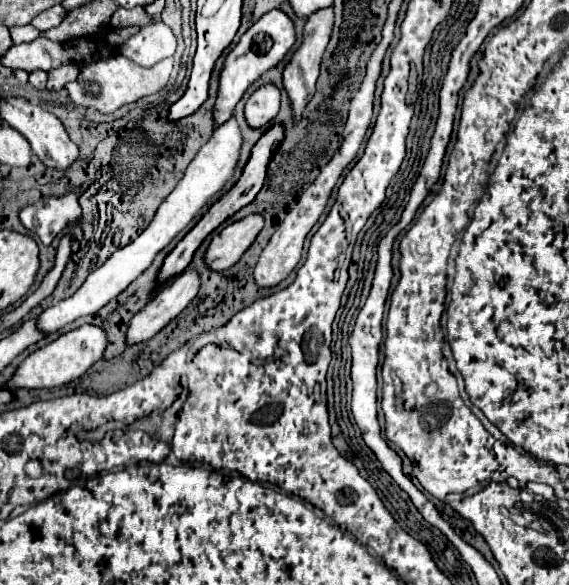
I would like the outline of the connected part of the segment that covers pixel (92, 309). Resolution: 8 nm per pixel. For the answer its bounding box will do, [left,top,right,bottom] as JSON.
[38,117,244,335]

